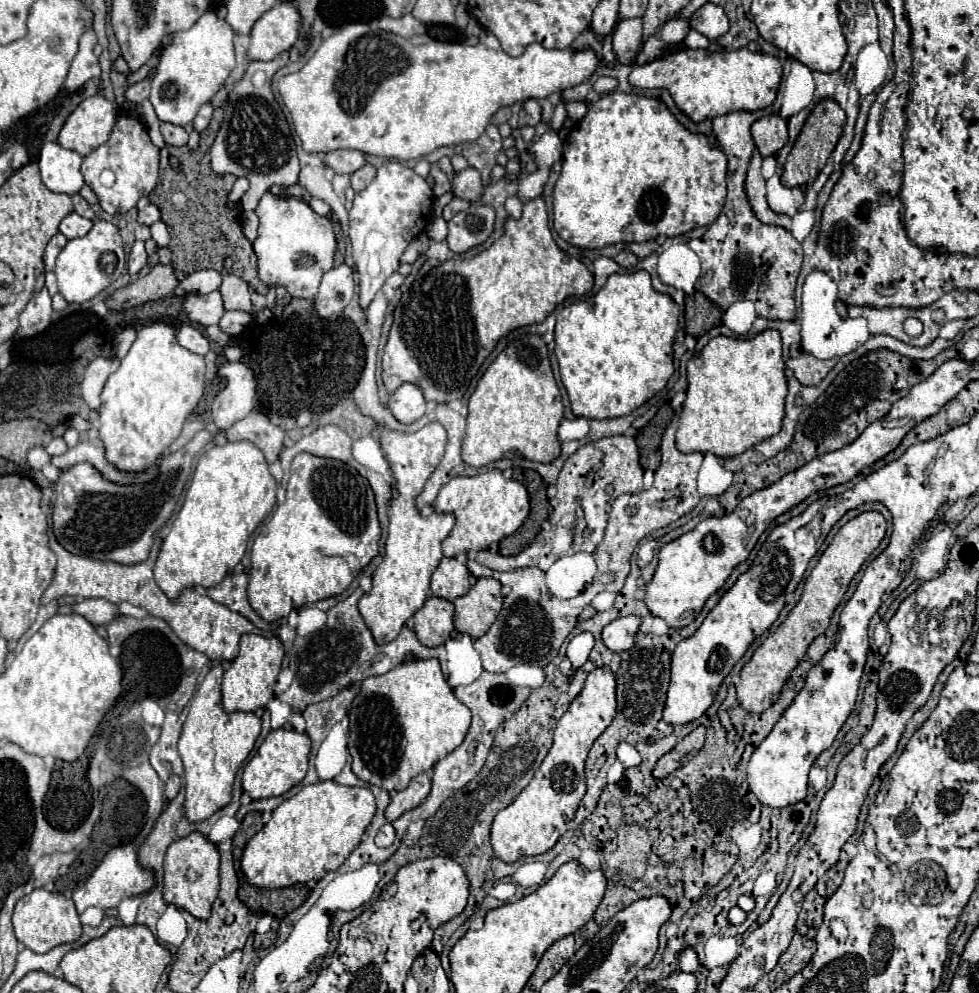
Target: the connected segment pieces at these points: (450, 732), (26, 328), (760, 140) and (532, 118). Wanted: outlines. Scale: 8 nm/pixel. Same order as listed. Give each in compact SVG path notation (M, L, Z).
M407 656L403 664L381 676L369 676L361 684L361 692L355 696L349 708L349 752L353 758L353 772L369 784L385 790L405 790L407 784L417 776L433 768L435 762L453 752L465 738L471 726L469 708L459 702L447 684L437 658L415 658Z
M43 288L39 294L33 296L33 300L27 304L27 308L21 312L21 330L25 336L37 336L41 334L49 322L51 322L51 296L47 288Z
M769 114L753 122L751 134L761 156L771 156L777 154L787 142L787 122L779 114Z
M525 100L519 112L519 126L537 126L541 120L541 106L537 100Z

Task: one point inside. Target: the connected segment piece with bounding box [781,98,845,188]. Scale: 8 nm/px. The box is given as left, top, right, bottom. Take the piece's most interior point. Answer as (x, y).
(822, 130)

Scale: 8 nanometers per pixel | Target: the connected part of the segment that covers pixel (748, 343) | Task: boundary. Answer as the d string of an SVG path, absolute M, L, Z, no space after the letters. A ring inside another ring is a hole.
M763 330L753 338L711 338L709 344L689 360L687 380L687 398L683 402L683 414L677 430L677 448L681 452L713 452L717 456L729 458L743 454L751 446L779 434L785 416L787 378L781 358L781 336L777 330Z

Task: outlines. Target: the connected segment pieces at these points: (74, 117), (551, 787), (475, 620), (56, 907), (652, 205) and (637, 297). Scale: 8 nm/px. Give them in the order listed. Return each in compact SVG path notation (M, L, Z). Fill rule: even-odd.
M103 96L87 98L69 114L57 142L67 150L75 150L81 156L87 156L109 138L115 120L115 102L109 102Z
M601 666L589 672L583 690L569 704L567 712L555 726L555 740L533 780L519 796L503 808L491 826L491 848L503 862L511 864L523 856L539 856L555 846L569 830L577 806L585 796L585 760L593 742L611 724L615 716L615 676L611 668Z
M479 578L465 596L455 598L455 628L473 638L483 636L495 622L503 594L501 584L495 578Z
M37 888L17 902L13 912L13 928L17 940L37 954L49 952L65 942L75 942L81 936L81 922L73 900L59 892L47 892L45 888Z
M611 92L611 94L603 96L603 98L599 98L597 102L591 102L585 118L575 124L575 128L571 130L571 134L565 140L563 162L561 164L563 164L563 168L561 168L559 180L557 180L555 190L553 190L553 226L555 226L557 234L565 242L569 242L573 246L579 246L579 248L587 248L587 250L603 248L603 246L617 244L617 242L645 242L645 240L657 238L659 234L663 234L663 236L679 236L679 234L685 234L685 232L689 232L689 230L693 230L697 226L709 226L719 216L719 212L721 212L721 208L725 204L727 158L721 152L721 148L711 146L707 134L689 132L683 124L679 124L675 114L661 100L639 96L639 94Z
M647 270L613 274L595 296L565 306L557 316L555 354L573 414L599 420L627 416L651 396L661 392L673 374L673 342L677 322L679 306L669 294L661 294L651 286Z

